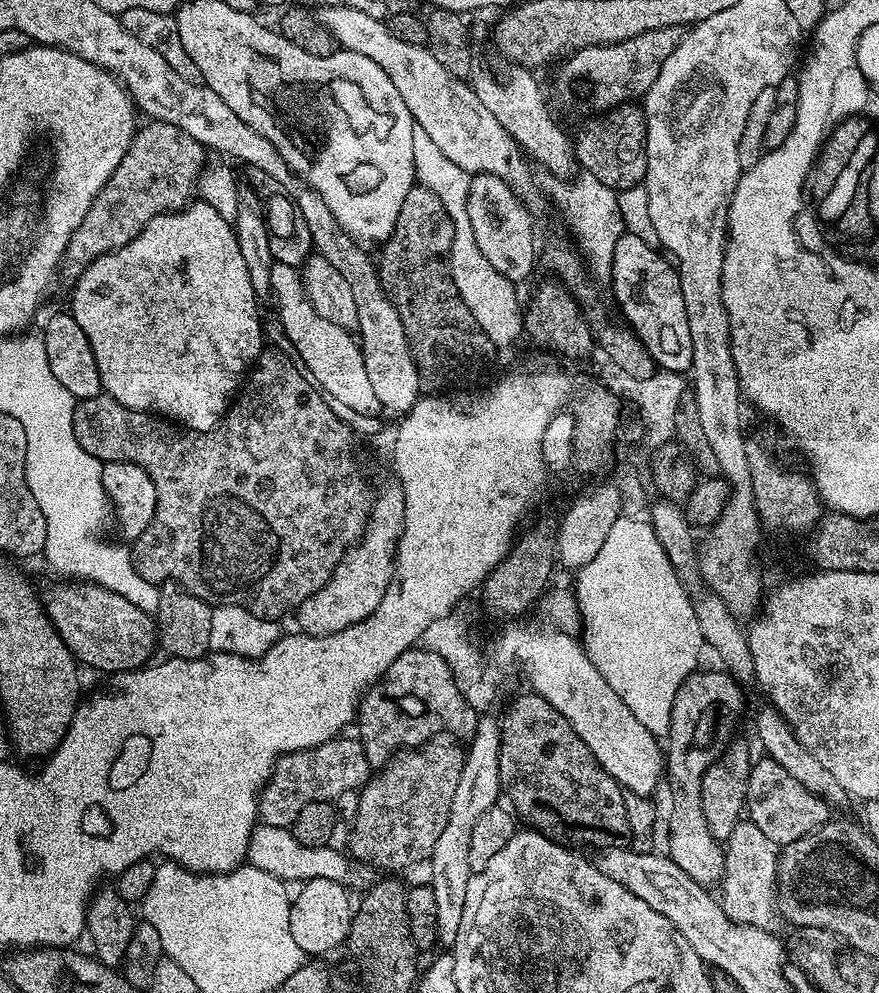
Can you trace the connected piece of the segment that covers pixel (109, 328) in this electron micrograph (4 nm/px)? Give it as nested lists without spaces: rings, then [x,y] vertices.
[[[203,198],[193,199],[186,207],[179,208],[176,212],[163,212],[161,216],[155,216],[129,244],[113,252],[105,252],[103,256],[92,261],[92,265],[76,279],[71,292],[70,311],[78,322],[78,326],[82,326],[86,338],[90,338],[90,346],[94,350],[94,358],[98,362],[101,389],[118,402],[122,402],[122,406],[133,408],[139,412],[153,413],[183,427],[193,428],[196,432],[205,432],[219,424],[234,397],[245,383],[246,373],[261,359],[262,349],[265,347],[265,345],[263,346],[264,332],[260,329],[260,312],[256,309],[258,297],[250,282],[246,262],[242,259],[236,229]]]

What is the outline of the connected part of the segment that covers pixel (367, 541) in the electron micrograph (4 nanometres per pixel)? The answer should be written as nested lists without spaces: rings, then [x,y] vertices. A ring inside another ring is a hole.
[[[389,479],[389,484],[384,484],[374,496],[372,511],[368,513],[368,522],[364,525],[364,534],[344,553],[340,559],[339,566],[334,570],[332,577],[326,584],[306,602],[302,602],[300,607],[294,613],[294,619],[300,623],[299,631],[305,636],[329,636],[335,632],[346,630],[362,622],[382,602],[386,590],[394,582],[394,573],[396,570],[396,543],[400,541],[400,533],[404,531],[404,491],[399,480]]]

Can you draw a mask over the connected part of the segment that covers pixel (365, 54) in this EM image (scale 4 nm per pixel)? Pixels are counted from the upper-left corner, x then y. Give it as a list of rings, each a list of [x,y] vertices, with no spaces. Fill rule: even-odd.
[[[325,3],[321,8],[317,7],[315,13],[318,22],[334,34],[337,45],[343,51],[362,54],[362,58],[370,58],[386,70],[386,78],[394,82],[402,102],[406,102],[406,110],[410,110],[415,127],[430,134],[438,150],[442,150],[450,162],[458,162],[458,166],[469,174],[485,172],[501,176],[515,192],[527,194],[531,190],[529,161],[520,146],[507,134],[502,122],[498,122],[498,118],[482,106],[471,83],[452,76],[427,46],[410,46],[410,42],[401,42],[390,34],[384,20],[362,14],[362,10]]]

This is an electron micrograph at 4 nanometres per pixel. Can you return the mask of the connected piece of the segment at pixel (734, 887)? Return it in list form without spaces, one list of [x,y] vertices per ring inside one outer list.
[[[737,822],[724,848],[724,879],[718,885],[718,899],[724,906],[724,913],[736,924],[745,924],[751,928],[775,929],[778,921],[776,907],[776,862],[778,845],[770,842],[758,826],[750,822]]]

